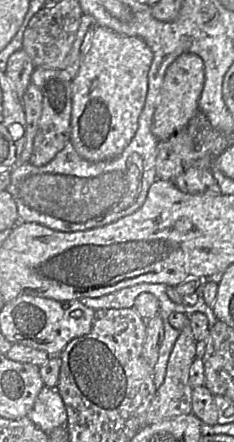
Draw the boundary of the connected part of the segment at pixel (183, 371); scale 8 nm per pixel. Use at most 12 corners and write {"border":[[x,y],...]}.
{"border":[[180,330],[146,425],[192,414],[189,370],[198,356]]}

